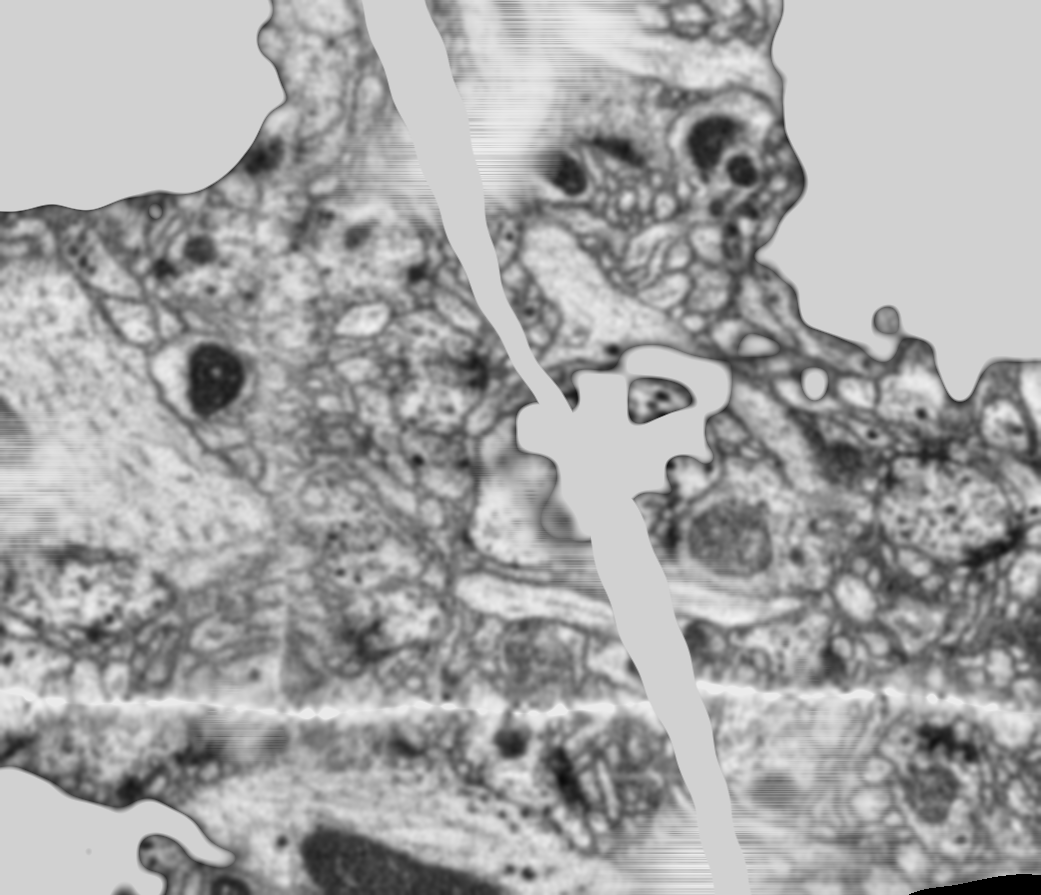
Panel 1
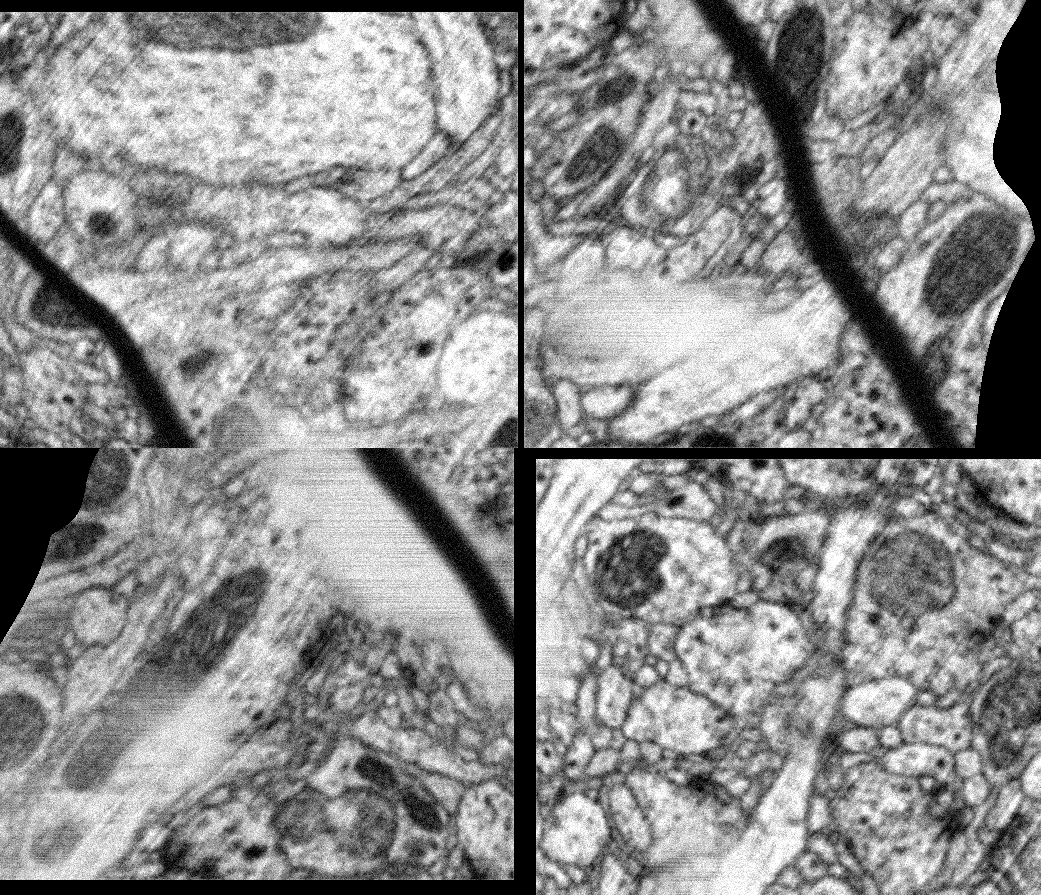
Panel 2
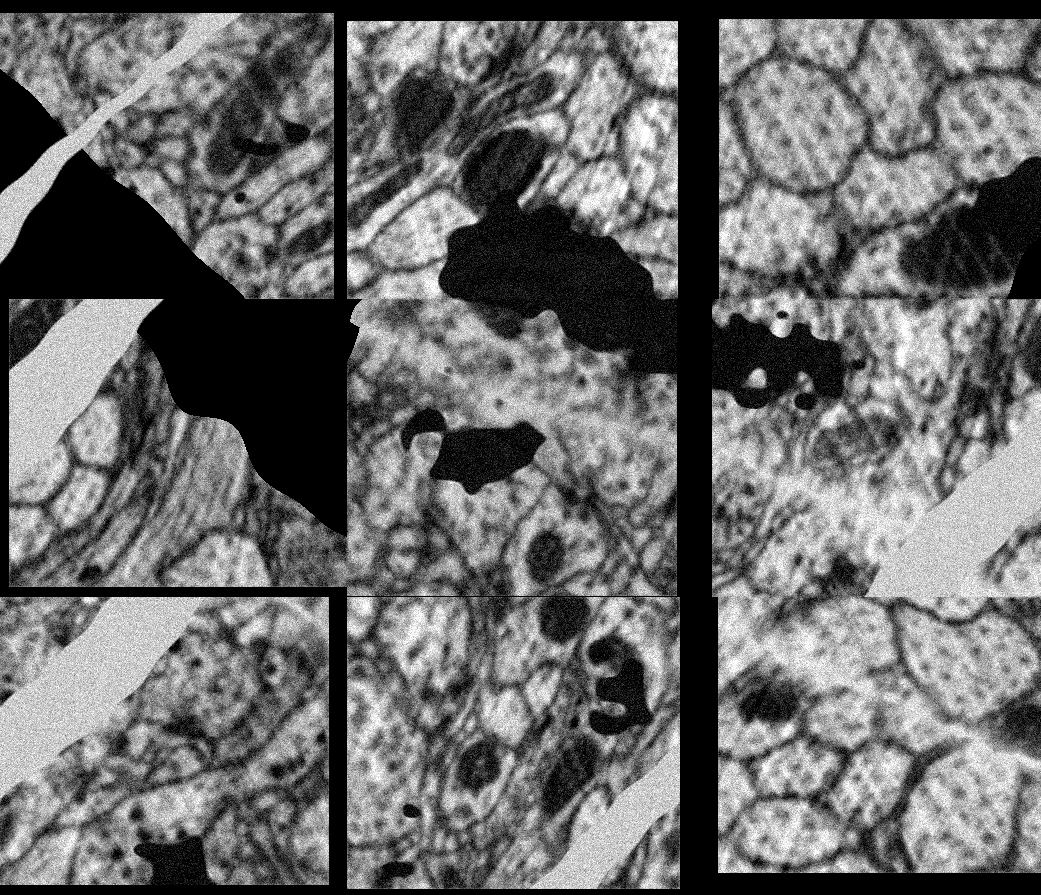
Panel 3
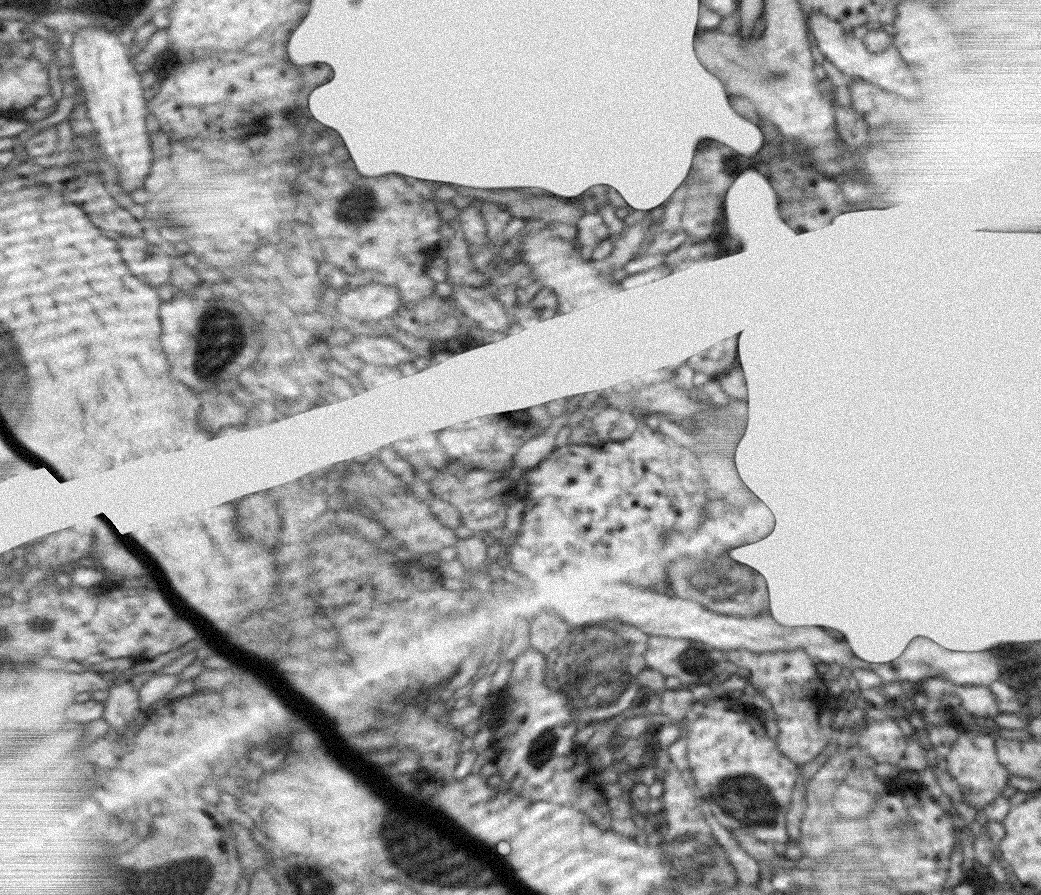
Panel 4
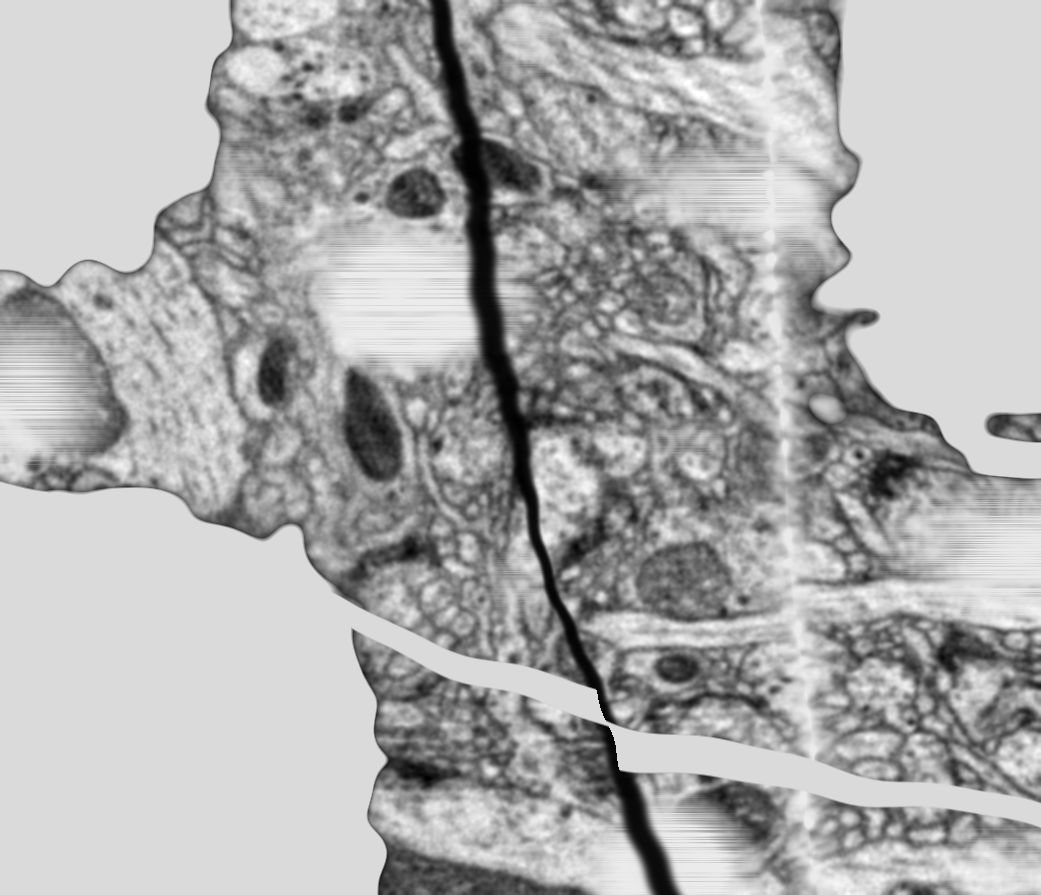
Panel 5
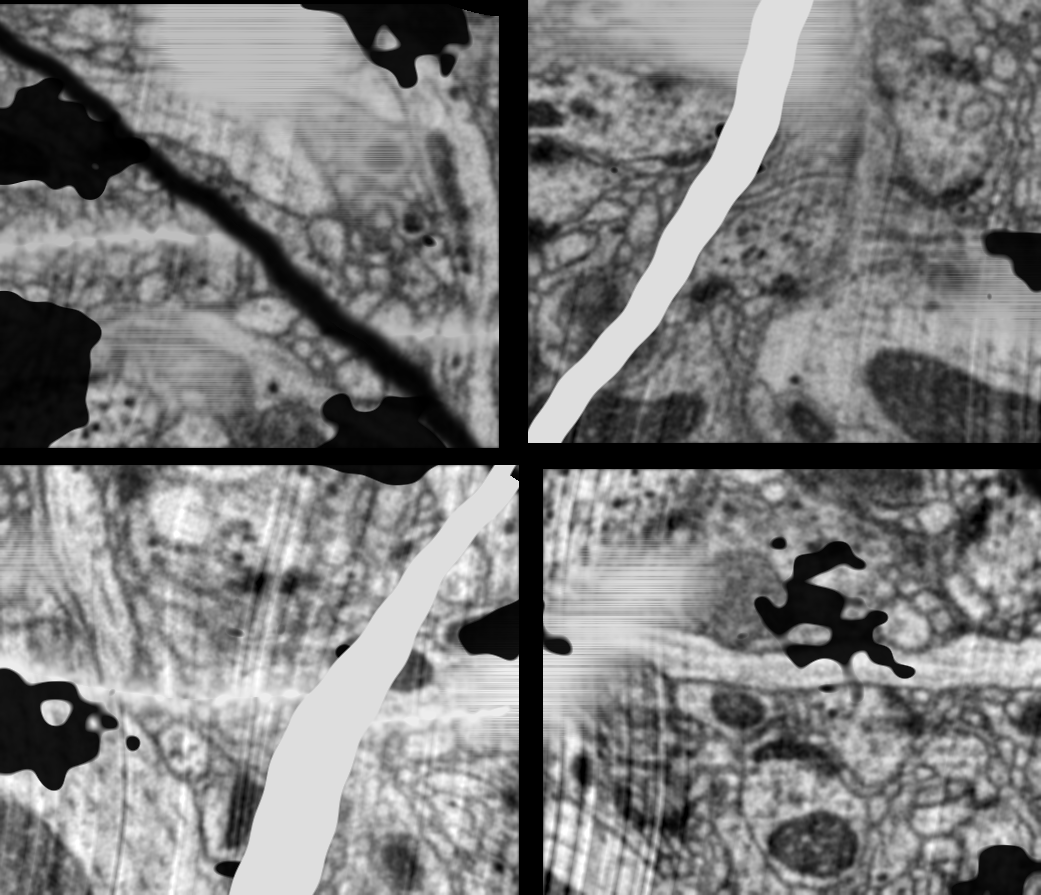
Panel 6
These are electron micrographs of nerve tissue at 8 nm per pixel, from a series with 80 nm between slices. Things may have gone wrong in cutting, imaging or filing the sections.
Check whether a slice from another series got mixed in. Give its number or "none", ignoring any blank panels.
3

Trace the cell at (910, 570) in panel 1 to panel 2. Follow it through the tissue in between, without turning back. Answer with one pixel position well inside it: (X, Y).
(912, 761)

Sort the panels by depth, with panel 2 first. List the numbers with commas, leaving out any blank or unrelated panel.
2, 5, 6, 4, 1

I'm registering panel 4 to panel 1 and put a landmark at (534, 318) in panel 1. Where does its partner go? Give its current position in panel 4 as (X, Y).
(528, 309)

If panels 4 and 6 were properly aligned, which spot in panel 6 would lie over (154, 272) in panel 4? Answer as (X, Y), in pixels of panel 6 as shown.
(186, 760)

